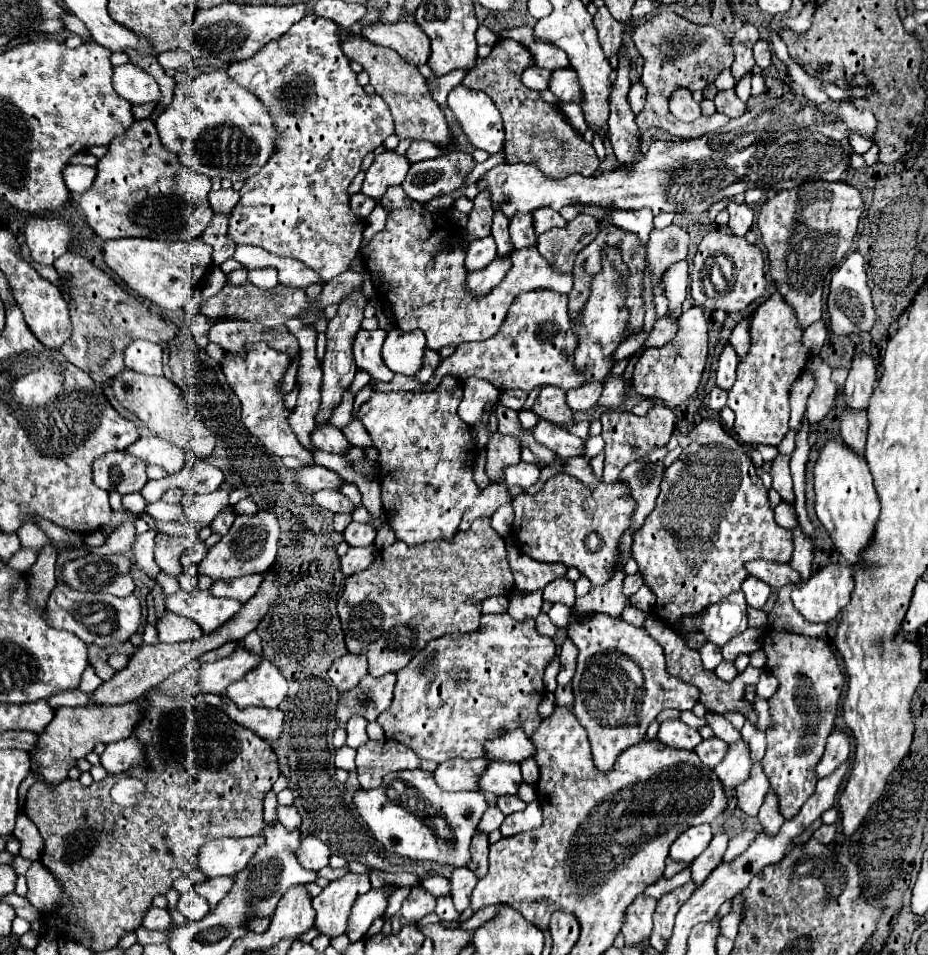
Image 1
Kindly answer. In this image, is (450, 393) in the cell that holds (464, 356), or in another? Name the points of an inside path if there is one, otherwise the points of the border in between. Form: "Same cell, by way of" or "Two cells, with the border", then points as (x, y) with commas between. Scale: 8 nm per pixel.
Two cells, with the border (423, 390), (434, 391), (439, 386), (439, 383), (443, 380), (443, 377), (446, 376), (456, 377), (457, 379), (460, 379), (460, 382), (462, 382)

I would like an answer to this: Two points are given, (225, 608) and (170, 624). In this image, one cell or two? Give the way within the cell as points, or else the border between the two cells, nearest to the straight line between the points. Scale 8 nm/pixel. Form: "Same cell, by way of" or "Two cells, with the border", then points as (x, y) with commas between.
Two cells, with the border (169, 612), (177, 615), (183, 615), (183, 617), (190, 619), (195, 625), (198, 625), (203, 630), (204, 634)

